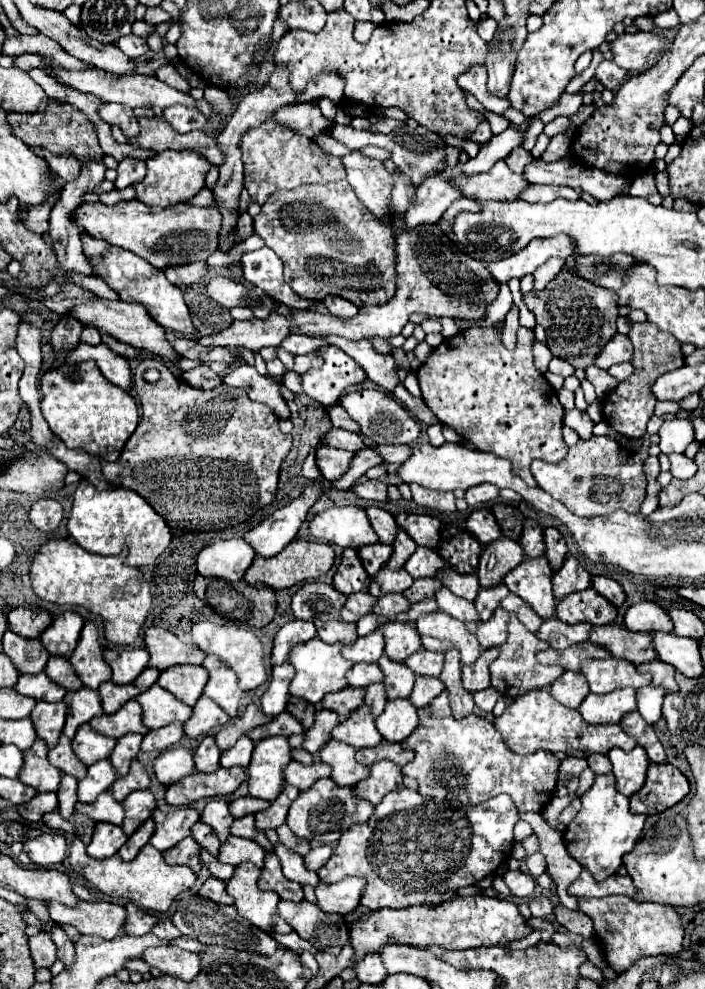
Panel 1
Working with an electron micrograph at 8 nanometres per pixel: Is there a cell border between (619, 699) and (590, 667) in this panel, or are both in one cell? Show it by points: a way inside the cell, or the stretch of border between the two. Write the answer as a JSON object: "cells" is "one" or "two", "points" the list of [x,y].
{"cells":"two","points":[[590,693],[607,694],[608,692],[625,687],[632,687],[637,689]]}

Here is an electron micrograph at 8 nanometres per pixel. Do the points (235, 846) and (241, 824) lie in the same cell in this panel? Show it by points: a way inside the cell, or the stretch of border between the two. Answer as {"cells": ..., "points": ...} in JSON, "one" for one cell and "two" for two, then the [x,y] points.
{"cells":"two","points":[[231,835],[252,839],[253,841],[256,841],[258,844],[260,844],[260,846],[262,846],[262,848],[265,851],[267,851],[267,853]]}

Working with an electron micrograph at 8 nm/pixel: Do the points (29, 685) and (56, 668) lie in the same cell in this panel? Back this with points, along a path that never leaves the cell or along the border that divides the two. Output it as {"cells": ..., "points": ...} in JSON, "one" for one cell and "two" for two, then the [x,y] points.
{"cells":"two","points":[[44,671],[54,682],[57,682],[58,684],[60,684],[60,686],[64,686],[64,688],[67,691]]}

